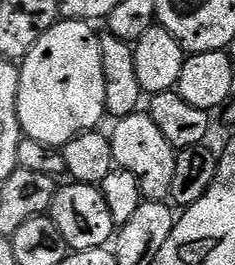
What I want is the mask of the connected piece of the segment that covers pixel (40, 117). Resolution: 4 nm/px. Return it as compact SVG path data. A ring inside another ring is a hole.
M59 20L44 36L40 36L40 41L36 43L36 48L28 52L28 56L22 59L18 71L18 119L23 135L32 140L40 140L40 144L61 148L70 143L78 134L84 134L95 129L94 126L101 118L107 117L106 101L104 100L104 60L100 60L100 44L102 43L99 31L94 31L89 21L86 20Z

